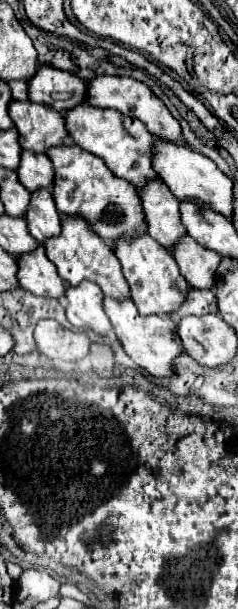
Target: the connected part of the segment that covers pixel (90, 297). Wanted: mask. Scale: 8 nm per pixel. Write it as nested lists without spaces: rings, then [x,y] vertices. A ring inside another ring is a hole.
[[[83,281],[77,287],[69,287],[65,293],[67,319],[75,329],[93,329],[97,335],[107,337],[113,325],[103,307],[101,287],[93,281]]]

